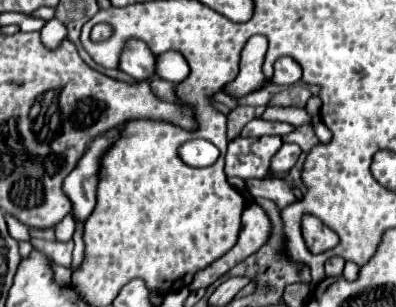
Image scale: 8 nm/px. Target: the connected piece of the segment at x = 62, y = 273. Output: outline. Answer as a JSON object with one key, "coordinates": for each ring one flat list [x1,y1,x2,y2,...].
{"coordinates":[[50,263,52,265,52,271,54,271,54,275,56,275,56,281,60,283,60,285,70,285,70,275,72,275,72,271,70,271,70,267,62,267,62,265,58,265,58,263]]}

